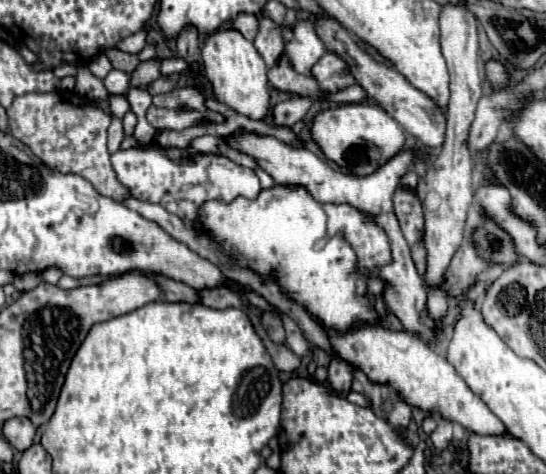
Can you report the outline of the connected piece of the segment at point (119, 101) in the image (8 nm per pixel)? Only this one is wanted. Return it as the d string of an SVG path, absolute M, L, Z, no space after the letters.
M110 95L110 109L112 109L112 117L118 117L118 119L122 119L128 111L130 111L130 105L128 105L128 101L126 101L126 97L124 95Z

